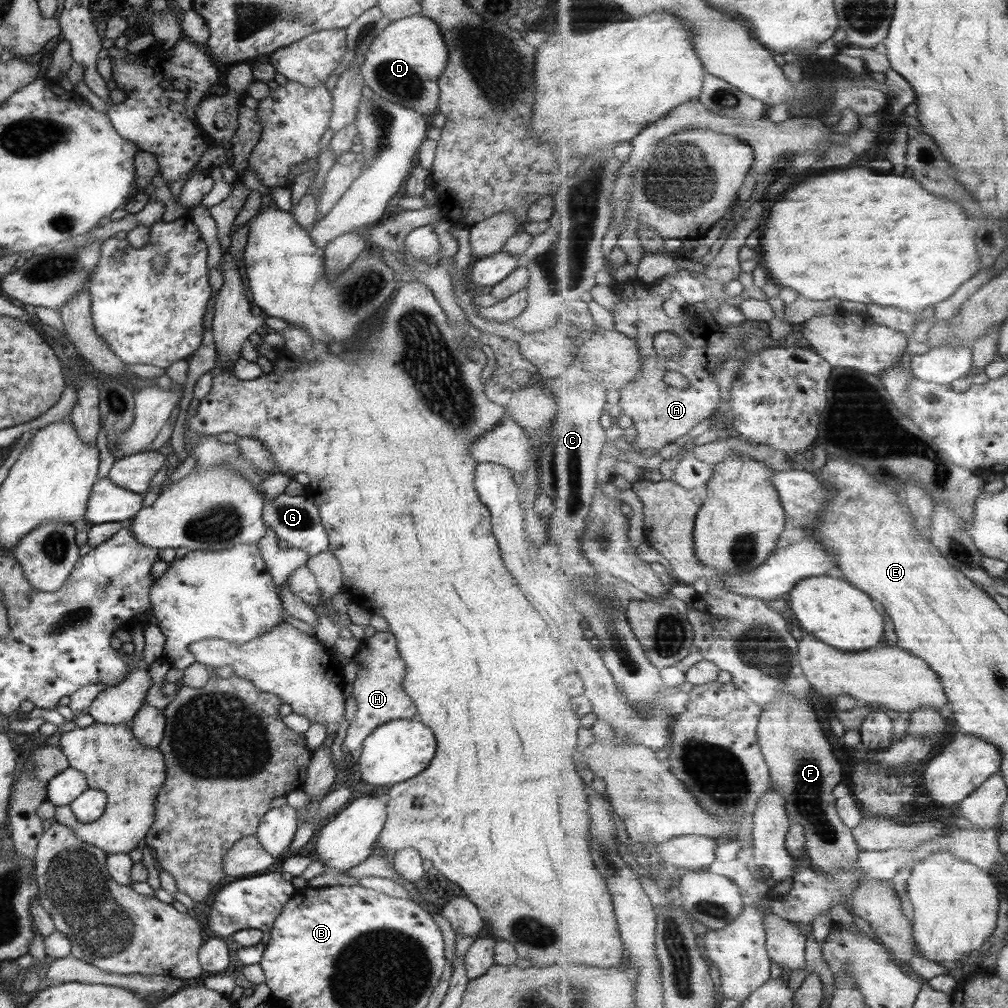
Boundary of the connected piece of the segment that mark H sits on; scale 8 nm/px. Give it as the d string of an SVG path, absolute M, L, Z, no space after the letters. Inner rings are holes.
M375 631L368 637L363 636L360 639L357 652L351 657L356 668L355 678L353 678L351 686L357 711L347 727L342 743L347 748L350 763L358 760L363 739L376 726L387 721L415 717L416 706L409 700L405 690L401 690L402 678L406 677L406 672L405 663L399 656L396 645L395 637L389 631Z

